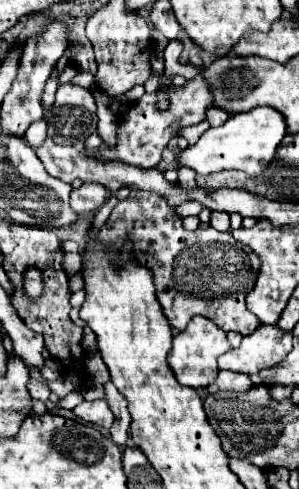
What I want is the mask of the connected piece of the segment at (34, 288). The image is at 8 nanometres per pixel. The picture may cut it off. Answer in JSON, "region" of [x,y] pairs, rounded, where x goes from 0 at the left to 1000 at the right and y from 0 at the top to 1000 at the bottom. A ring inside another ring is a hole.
{"region":[[[114,548],[87,552],[80,589],[87,589],[87,601],[94,601],[100,613],[114,613],[114,609],[127,609],[127,601],[140,601],[140,560],[134,560],[134,552],[114,552]]]}

